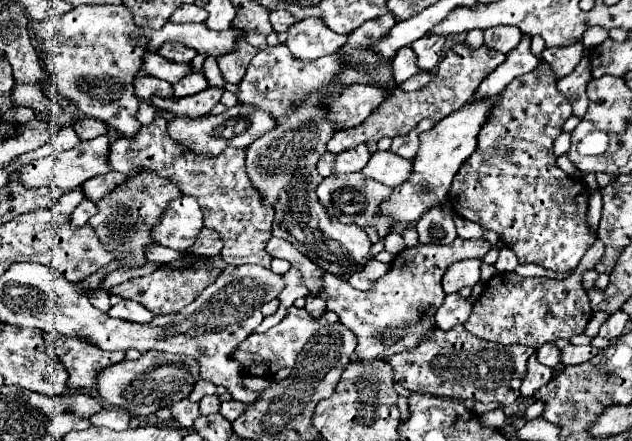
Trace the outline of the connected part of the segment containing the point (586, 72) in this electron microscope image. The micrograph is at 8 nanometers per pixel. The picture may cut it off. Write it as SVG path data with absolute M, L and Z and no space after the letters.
M586 55L582 57L582 61L576 65L576 69L568 77L558 79L558 89L572 103L576 117L584 117L584 113L588 109L586 85L590 79L592 79L592 65L590 65L590 59Z

